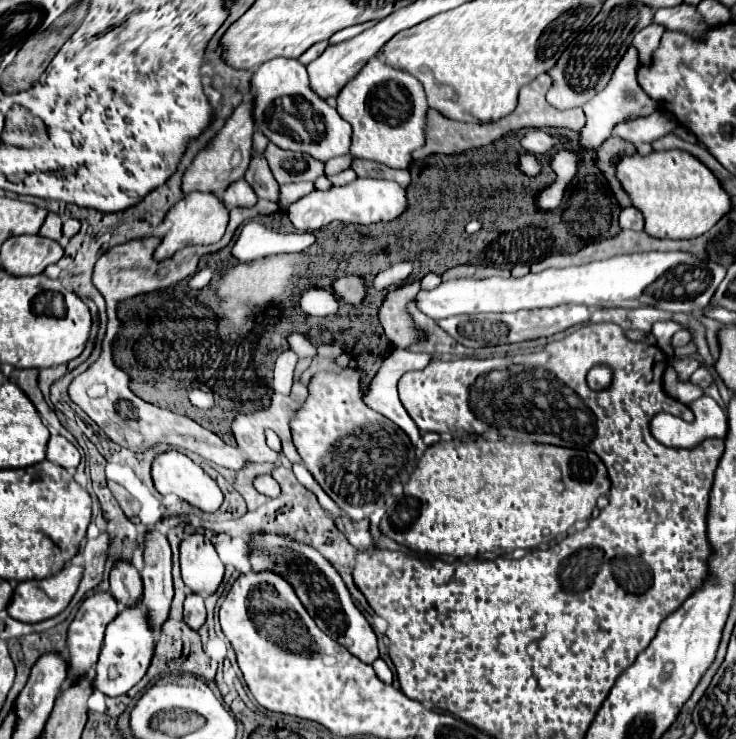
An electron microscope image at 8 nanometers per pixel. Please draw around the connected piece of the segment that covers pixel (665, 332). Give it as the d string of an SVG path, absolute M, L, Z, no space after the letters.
M656 321L654 325L652 325L652 335L656 337L656 339L660 339L658 341L658 347L662 349L662 351L670 351L670 339L672 339L672 335L678 331L678 329L682 329L682 325L678 325L678 323L674 323L674 321Z

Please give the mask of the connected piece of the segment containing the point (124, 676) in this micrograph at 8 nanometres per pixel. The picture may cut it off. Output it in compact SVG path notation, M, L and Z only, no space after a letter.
M136 603L134 607L122 607L116 619L106 627L104 647L96 663L94 689L110 697L118 697L130 691L146 675L150 661L154 657L154 647L156 647L156 633L150 627L146 609L140 607L140 603Z

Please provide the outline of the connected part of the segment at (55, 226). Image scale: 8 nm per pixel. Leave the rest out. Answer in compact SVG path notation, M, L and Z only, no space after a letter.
M50 213L50 215L46 217L46 223L44 223L42 229L40 229L40 235L58 241L58 239L62 237L62 219L60 219L60 215Z

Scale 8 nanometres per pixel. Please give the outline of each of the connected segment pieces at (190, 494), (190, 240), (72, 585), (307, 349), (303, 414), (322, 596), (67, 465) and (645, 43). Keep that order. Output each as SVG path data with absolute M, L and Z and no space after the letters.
M166 451L166 453L160 453L158 457L154 457L152 479L154 479L154 487L158 489L158 493L162 493L162 495L176 493L180 499L188 501L190 505L194 505L206 513L214 513L222 505L222 491L216 485L216 481L210 475L206 475L206 471L200 465L196 465L190 457L186 457L180 451Z
M194 191L194 193L184 195L166 215L166 219L172 221L172 227L162 237L162 243L158 245L154 257L160 261L160 259L166 259L166 257L174 255L178 249L184 249L188 245L206 245L206 243L220 241L224 231L226 231L226 225L228 225L228 215L230 215L230 211L222 203L222 199L212 195L212 193Z
M66 565L60 573L46 577L42 581L22 581L18 583L18 587L12 593L12 599L8 603L8 615L16 621L22 623L38 623L38 621L46 621L50 617L56 617L58 613L62 613L70 599L74 597L78 585L82 579L82 567L80 565Z
M292 332L288 337L290 349L294 351L298 357L315 357L317 355L315 347L307 340L304 334Z
M352 369L318 371L308 383L308 399L290 421L302 463L352 521L362 521L382 507L392 481L404 481L416 467L408 435L360 399L358 379Z
M258 535L248 543L248 549L274 549L274 559L284 559L286 561L286 579L292 583L296 595L312 615L312 619L318 623L322 631L326 631L334 641L342 643L354 657L358 657L362 663L372 665L378 659L378 645L376 645L376 635L364 615L356 609L356 605L350 599L350 593L338 575L334 567L322 559L322 555L304 545L290 541L280 535Z
M56 435L56 437L50 437L50 441L48 441L46 459L64 469L76 469L80 463L80 453L68 439Z
M652 23L652 25L648 25L646 29L642 29L642 31L634 37L634 47L636 47L638 53L640 53L640 61L642 61L642 63L646 63L646 61L650 59L652 51L658 47L662 33L664 33L664 27Z

